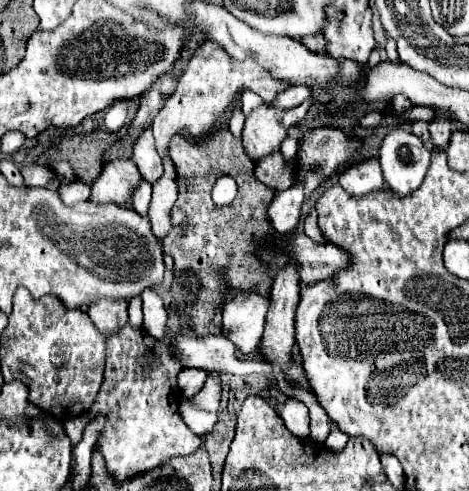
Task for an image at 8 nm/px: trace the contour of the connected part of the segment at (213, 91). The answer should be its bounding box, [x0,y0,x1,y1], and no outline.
[151,43,291,157]

